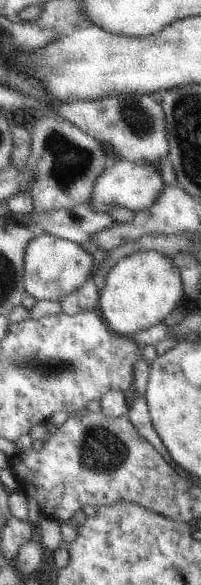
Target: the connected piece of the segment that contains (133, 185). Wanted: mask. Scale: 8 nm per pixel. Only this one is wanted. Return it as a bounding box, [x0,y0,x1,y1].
[87,160,165,213]

